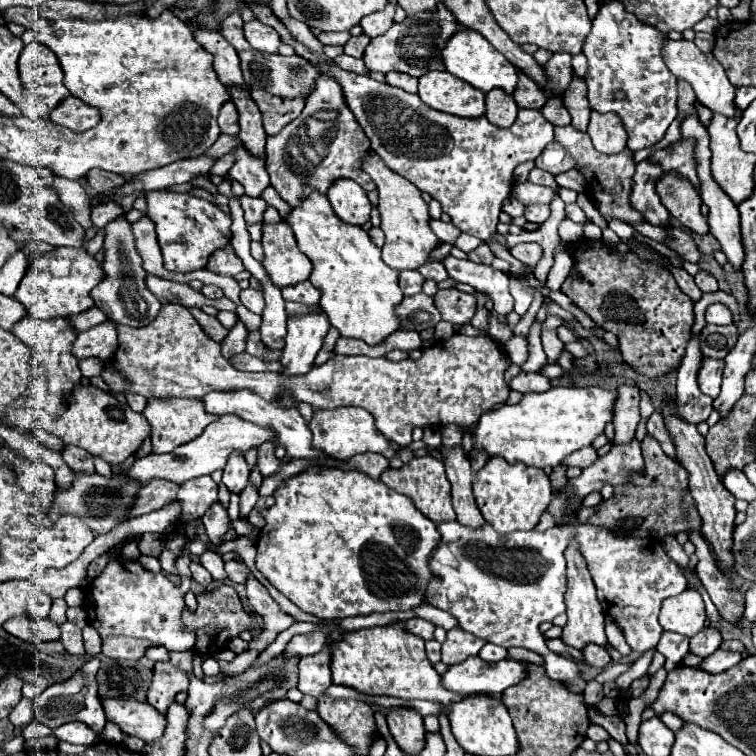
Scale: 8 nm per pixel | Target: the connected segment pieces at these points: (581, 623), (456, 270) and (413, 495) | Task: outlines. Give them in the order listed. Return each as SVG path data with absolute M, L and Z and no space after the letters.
M575 540L565 550L565 560L567 560L567 592L565 592L567 624L563 628L561 640L565 644L569 644L569 646L575 646L577 650L581 650L589 642L605 646L607 638L605 638L605 630L603 630L603 608L601 608L601 604L599 604L597 596L595 596L595 584L593 584L593 580L589 576L589 570L585 568L585 558L581 556Z
M445 256L443 266L447 268L449 276L457 282L465 282L473 286L477 292L485 292L495 302L495 312L505 316L513 310L513 298L509 294L509 280L503 272L493 270L491 266L477 264L471 260L459 260L453 256Z
M431 454L421 456L421 458L413 458L411 462L403 464L401 468L387 468L381 474L381 482L387 484L391 490L409 496L413 500L413 504L433 522L441 522L441 520L455 520L455 510L451 506L451 484L445 476L445 466L441 460L433 458Z

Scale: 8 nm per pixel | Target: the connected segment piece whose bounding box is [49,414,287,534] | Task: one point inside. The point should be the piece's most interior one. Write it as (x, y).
(102, 502)

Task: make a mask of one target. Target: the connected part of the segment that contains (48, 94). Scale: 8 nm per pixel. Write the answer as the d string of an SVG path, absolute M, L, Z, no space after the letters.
M31 42L23 48L19 58L19 78L31 98L31 114L35 118L47 120L49 112L69 96L57 56L41 42Z

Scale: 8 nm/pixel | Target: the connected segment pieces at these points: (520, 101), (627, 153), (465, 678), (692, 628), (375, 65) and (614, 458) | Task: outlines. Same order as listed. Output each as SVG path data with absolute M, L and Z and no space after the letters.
M517 72L519 74L519 82L517 82L517 92L513 92L513 98L517 102L519 108L541 108L545 102L547 102L547 96L545 92L541 90L541 86L529 78L527 74L523 72Z
M573 124L557 126L555 128L555 142L561 144L573 156L575 168L587 180L587 194L593 200L593 206L599 210L599 214L607 222L611 222L613 218L617 218L621 222L627 222L627 224L631 224L631 222L645 222L643 214L637 212L633 208L633 204L631 204L631 184L633 184L635 160L633 160L633 152L629 148L625 148L619 154L613 154L613 156L599 154L597 150L593 150L589 134L577 130Z
M471 656L461 664L449 666L441 676L441 684L451 692L473 694L473 692L491 692L501 694L505 688L517 684L527 672L525 662L517 660L499 660L485 662L479 656Z
M687 588L675 598L667 598L661 606L659 624L663 630L679 632L685 636L695 636L705 626L705 604L697 590Z
M441 2L437 4L437 8L439 10L435 14L407 16L401 24L393 24L385 34L371 38L371 42L369 42L369 46L365 48L365 54L363 54L365 66L371 72L383 72L383 74L405 72L405 74L415 76L415 78L419 78L419 76L423 76L425 72L431 72L431 70L443 70L441 50L443 50L447 38L463 26L457 24L453 14Z
M637 440L623 446L615 444L609 450L609 454L599 456L595 464L591 464L589 468L583 468L579 478L569 480L569 484L575 488L573 504L583 500L589 492L601 490L603 484L611 484L611 486L625 484L625 480L629 480L633 472L641 472L643 466L645 464L641 460L641 446Z

